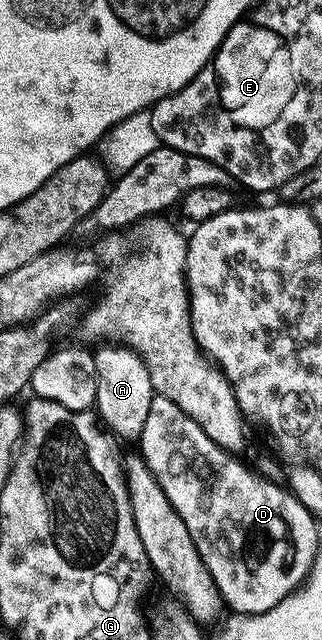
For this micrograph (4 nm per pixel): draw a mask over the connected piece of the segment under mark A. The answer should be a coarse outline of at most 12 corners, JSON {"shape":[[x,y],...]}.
{"shape":[[133,350],[96,351],[95,413],[140,439],[155,397]]}

